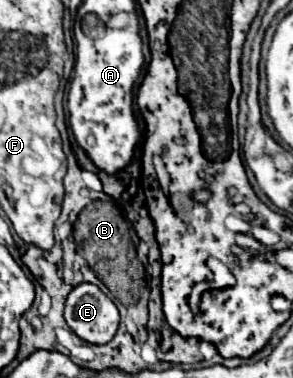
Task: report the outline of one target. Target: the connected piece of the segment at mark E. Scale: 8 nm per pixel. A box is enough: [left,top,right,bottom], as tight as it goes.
[65,283,119,343]

